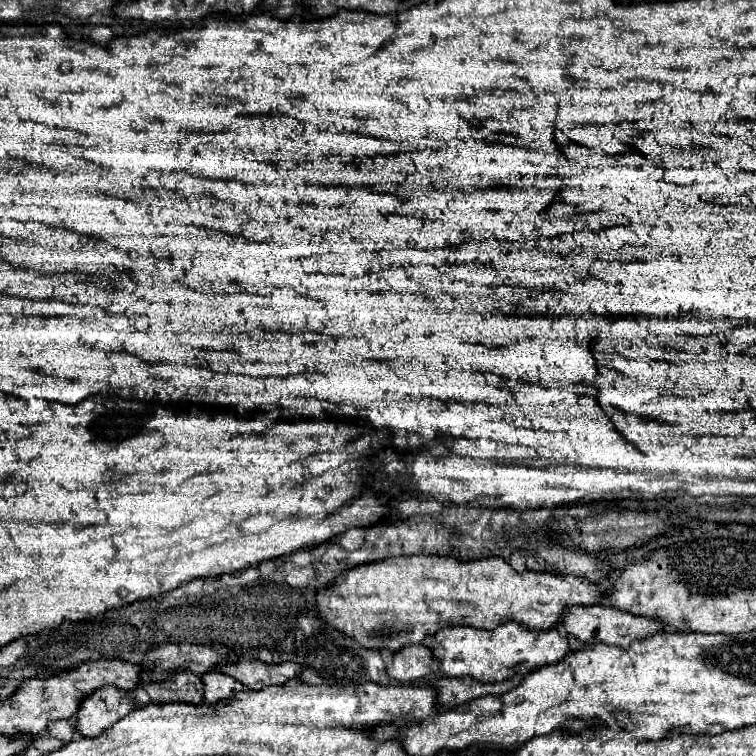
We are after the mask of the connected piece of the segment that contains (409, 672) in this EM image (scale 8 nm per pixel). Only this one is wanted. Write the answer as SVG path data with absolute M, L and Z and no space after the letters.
M423 644L403 646L395 654L391 666L387 666L387 674L399 682L413 682L417 678L439 672L441 672L441 662Z

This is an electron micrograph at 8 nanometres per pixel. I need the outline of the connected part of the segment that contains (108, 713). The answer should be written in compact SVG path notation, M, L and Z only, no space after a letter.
M103 686L85 698L85 702L81 702L75 726L83 736L99 736L125 714L129 714L127 694L115 686Z

